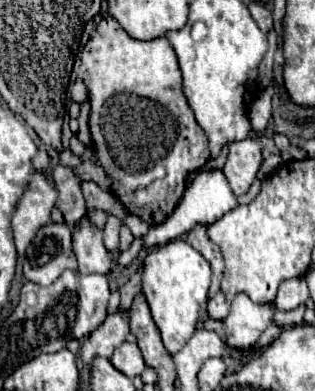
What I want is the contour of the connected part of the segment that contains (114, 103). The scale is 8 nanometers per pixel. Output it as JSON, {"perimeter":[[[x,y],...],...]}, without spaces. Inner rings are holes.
{"perimeter":[[[104,17],[98,27],[96,27],[96,33],[94,37],[90,37],[80,53],[80,71],[78,71],[78,79],[84,81],[86,89],[88,89],[88,101],[92,105],[92,111],[90,111],[90,135],[92,135],[92,147],[96,151],[96,159],[98,159],[98,165],[106,171],[106,175],[110,177],[112,185],[110,185],[110,191],[118,197],[118,201],[126,207],[126,211],[130,215],[138,215],[142,221],[146,221],[150,227],[154,225],[160,225],[172,211],[174,207],[180,203],[182,199],[182,193],[186,189],[186,179],[190,173],[202,169],[206,165],[206,161],[210,159],[210,151],[208,151],[208,137],[204,135],[202,127],[196,123],[194,119],[194,113],[190,109],[190,105],[186,103],[186,97],[182,93],[182,73],[178,69],[178,59],[176,59],[176,53],[172,49],[172,45],[168,43],[166,37],[158,37],[158,39],[152,39],[152,41],[138,41],[138,39],[132,39],[122,27],[120,23],[114,19],[114,17]]]}

